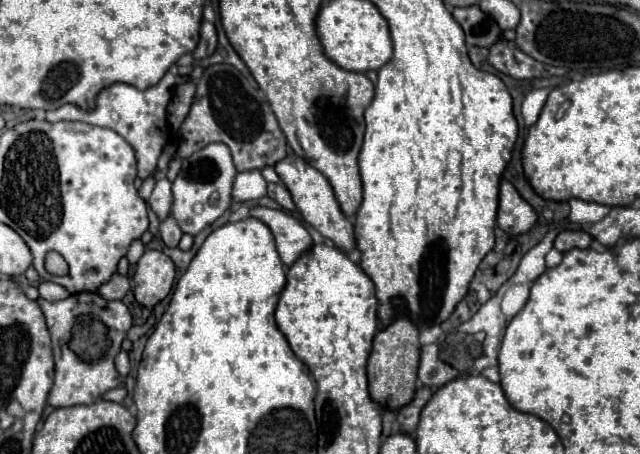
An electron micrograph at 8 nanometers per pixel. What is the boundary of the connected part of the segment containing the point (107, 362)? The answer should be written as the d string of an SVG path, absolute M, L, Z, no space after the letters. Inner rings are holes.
M76 293L62 301L48 303L38 299L38 305L44 311L48 331L52 335L56 375L54 387L48 395L52 407L72 407L96 403L104 391L116 389L122 383L120 373L114 367L114 357L120 351L120 343L126 337L126 331L132 327L130 311L122 301L106 301L98 293ZM76 353L106 353L100 361L88 363L82 361Z

